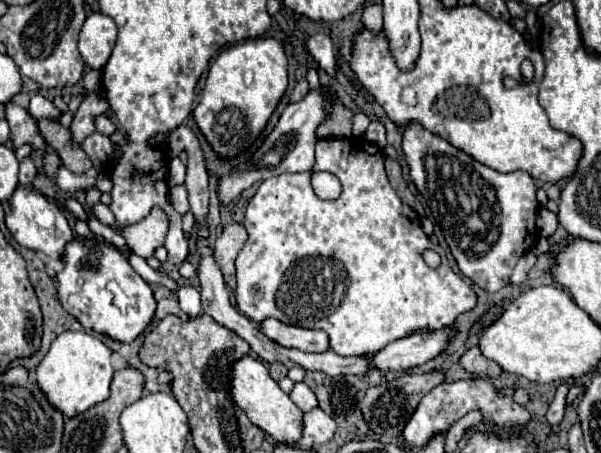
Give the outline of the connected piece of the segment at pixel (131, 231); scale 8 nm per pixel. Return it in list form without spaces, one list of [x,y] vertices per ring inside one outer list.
[[[154,210],[150,218],[144,218],[142,222],[120,230],[124,236],[128,236],[128,246],[136,255],[148,259],[154,255],[158,246],[164,244],[164,234],[168,230],[166,214],[162,210]]]

